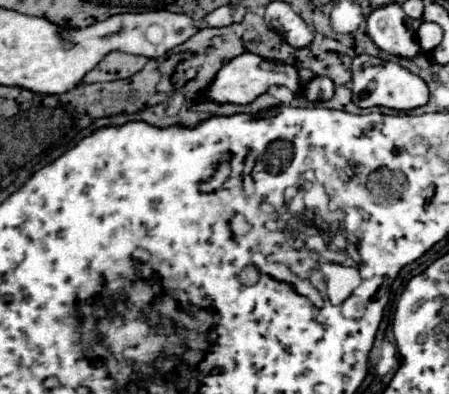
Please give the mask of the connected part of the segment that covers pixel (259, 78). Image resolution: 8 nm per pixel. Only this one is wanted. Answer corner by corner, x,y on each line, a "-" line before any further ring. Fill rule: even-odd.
242,53
221,68
215,79
201,91
200,99
214,99
218,103
246,105
246,103
254,101
258,96
267,92
272,85
284,85
292,93
296,93
300,89
296,67
292,67
288,63
280,63
280,61
268,61
268,59
254,55
254,53

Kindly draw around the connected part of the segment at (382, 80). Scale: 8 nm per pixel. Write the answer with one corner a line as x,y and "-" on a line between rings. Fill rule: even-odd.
358,55
354,59
354,67
372,67
372,79
368,77
368,81
352,81
352,93
354,93
354,103
360,107
388,107
388,109
396,109
396,111
408,111
408,109
416,109
428,103
430,93
428,93
428,85
424,83
424,79
420,79
418,75
410,73
408,69
400,67
398,63
392,61
384,61
372,55

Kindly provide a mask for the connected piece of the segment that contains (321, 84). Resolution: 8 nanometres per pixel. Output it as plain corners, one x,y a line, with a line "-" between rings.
314,77
308,85
306,85
306,97
310,101
324,101
330,99
334,93
334,83
328,77

